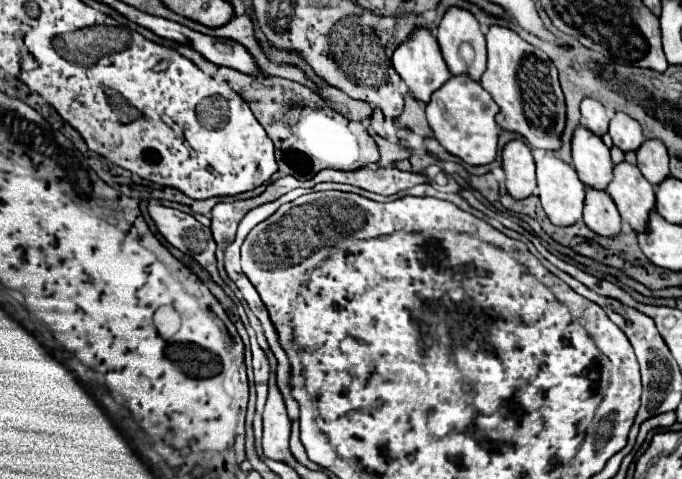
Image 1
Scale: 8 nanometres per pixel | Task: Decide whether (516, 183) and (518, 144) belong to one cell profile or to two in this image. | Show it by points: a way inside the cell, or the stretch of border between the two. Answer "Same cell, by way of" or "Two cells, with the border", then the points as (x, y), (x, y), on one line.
Same cell, by way of (522, 163)

